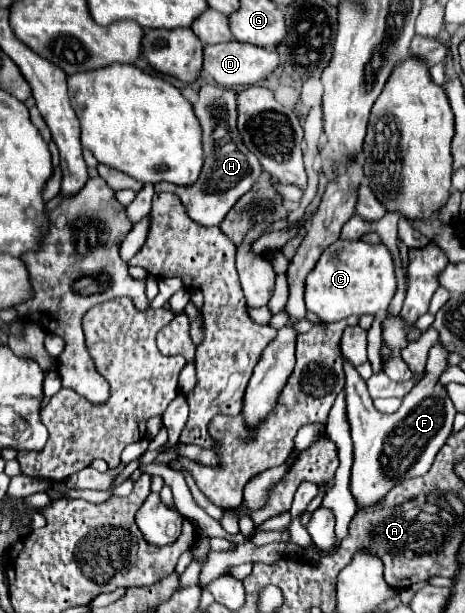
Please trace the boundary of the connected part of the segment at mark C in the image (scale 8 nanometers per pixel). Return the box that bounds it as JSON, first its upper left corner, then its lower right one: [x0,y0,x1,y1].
[305,240,397,322]

